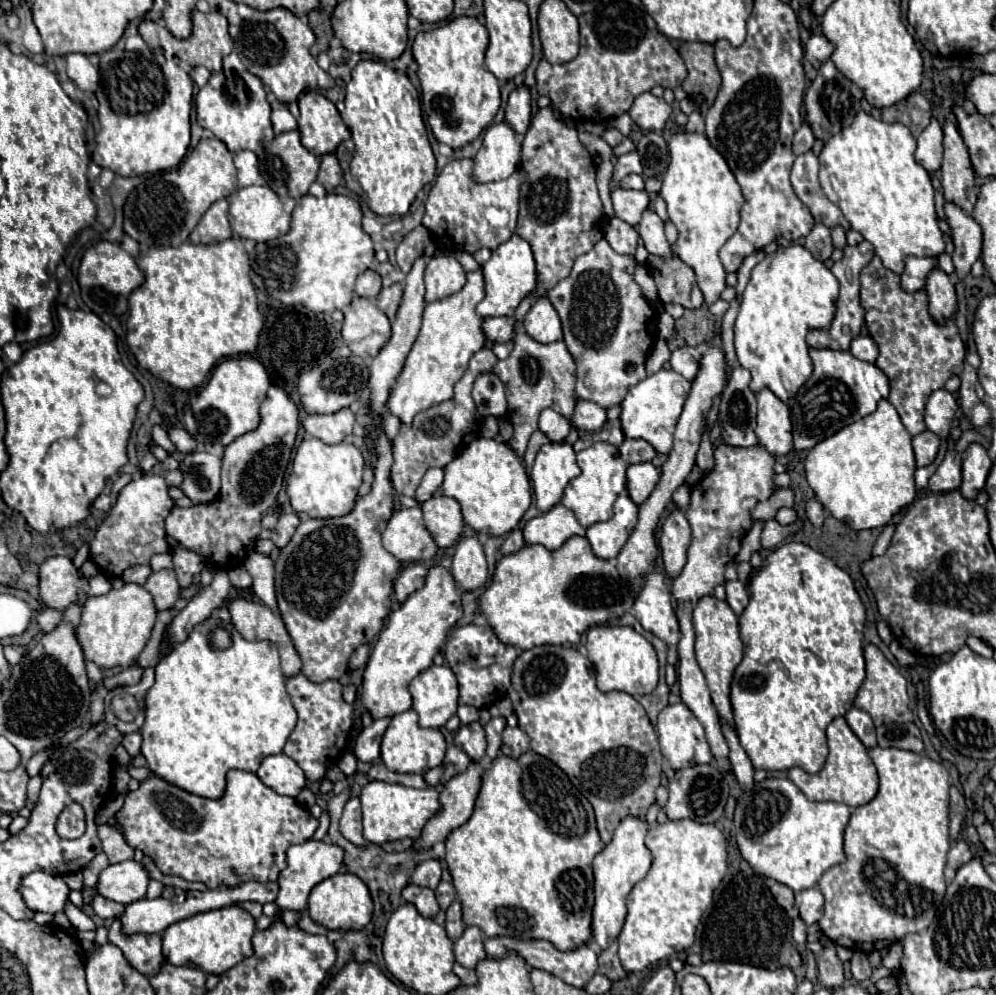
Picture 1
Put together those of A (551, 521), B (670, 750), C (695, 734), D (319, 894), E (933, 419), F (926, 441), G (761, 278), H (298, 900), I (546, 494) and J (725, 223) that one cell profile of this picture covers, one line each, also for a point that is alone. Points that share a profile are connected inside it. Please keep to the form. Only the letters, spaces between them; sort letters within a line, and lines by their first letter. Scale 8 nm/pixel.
A
B C
D
E
F
G
H
I
J

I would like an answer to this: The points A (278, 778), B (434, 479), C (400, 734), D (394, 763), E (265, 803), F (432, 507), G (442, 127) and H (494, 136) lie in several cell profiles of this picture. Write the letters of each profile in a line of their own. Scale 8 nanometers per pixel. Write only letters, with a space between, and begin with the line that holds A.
A
B
C D
E
F
G
H

